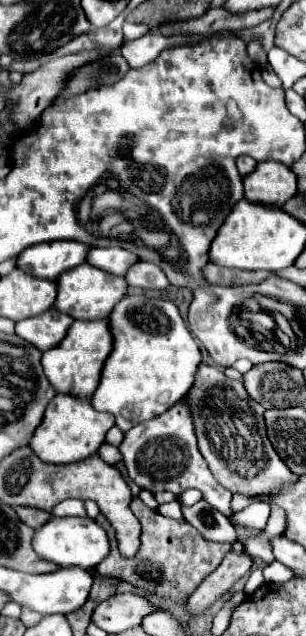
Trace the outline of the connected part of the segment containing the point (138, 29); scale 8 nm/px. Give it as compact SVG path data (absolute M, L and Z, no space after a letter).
M125 22L123 24L123 36L124 40L132 40L143 36L148 33L148 28L144 24L133 24Z

